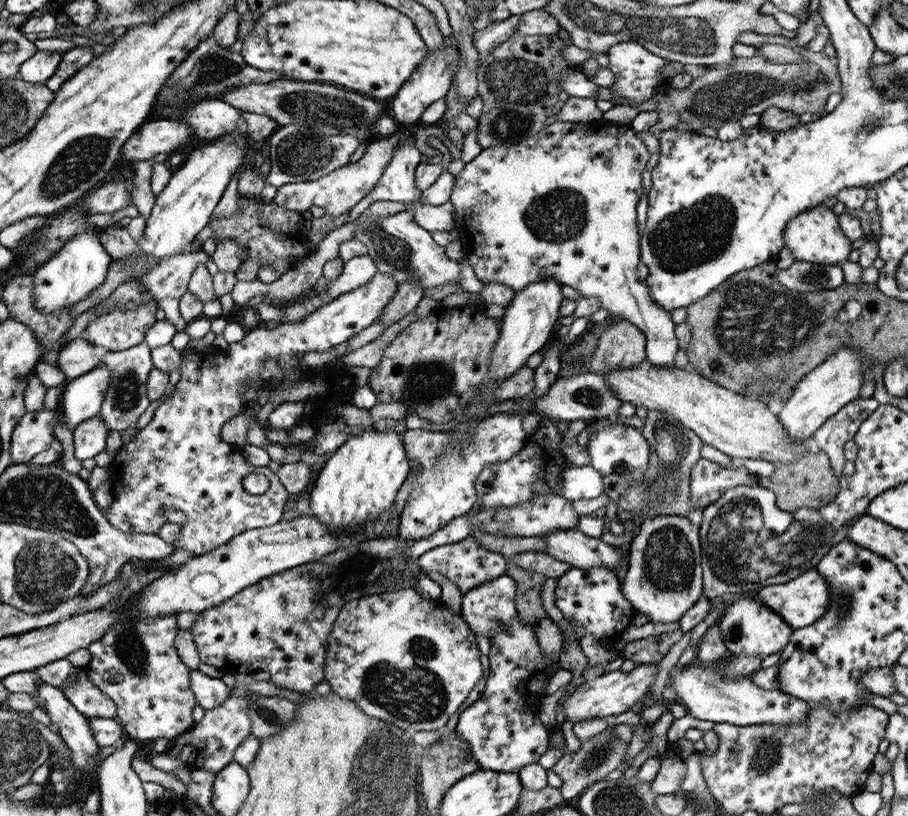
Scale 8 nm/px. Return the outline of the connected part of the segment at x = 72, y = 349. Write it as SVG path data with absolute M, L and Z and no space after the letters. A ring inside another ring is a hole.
M80 336L63 345L57 366L72 380L97 367L101 359L100 349Z

